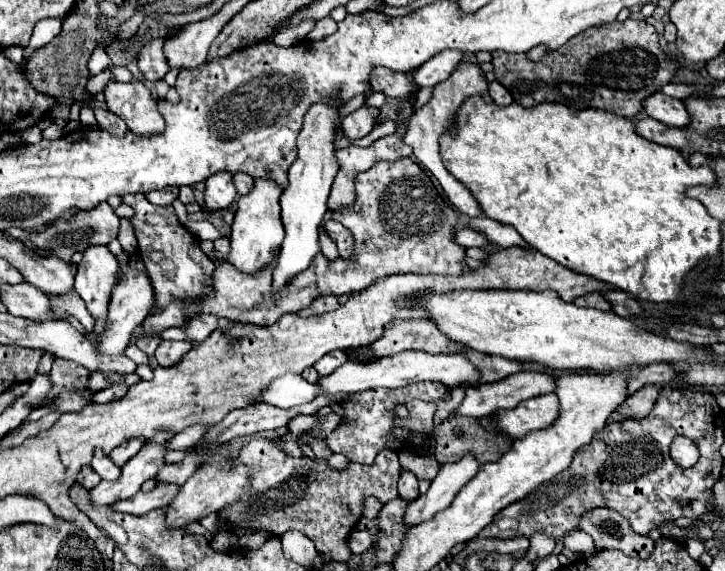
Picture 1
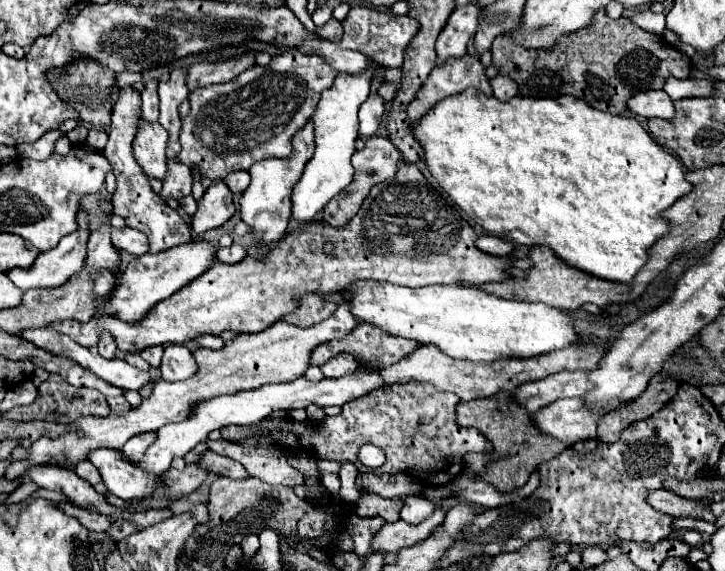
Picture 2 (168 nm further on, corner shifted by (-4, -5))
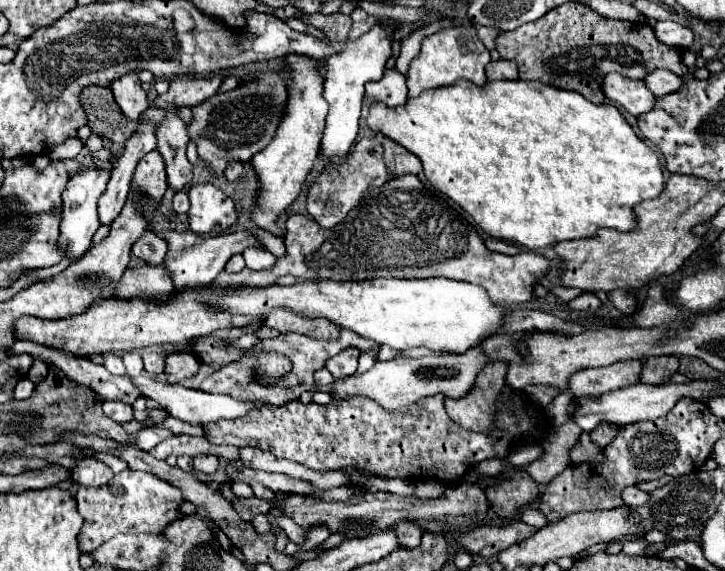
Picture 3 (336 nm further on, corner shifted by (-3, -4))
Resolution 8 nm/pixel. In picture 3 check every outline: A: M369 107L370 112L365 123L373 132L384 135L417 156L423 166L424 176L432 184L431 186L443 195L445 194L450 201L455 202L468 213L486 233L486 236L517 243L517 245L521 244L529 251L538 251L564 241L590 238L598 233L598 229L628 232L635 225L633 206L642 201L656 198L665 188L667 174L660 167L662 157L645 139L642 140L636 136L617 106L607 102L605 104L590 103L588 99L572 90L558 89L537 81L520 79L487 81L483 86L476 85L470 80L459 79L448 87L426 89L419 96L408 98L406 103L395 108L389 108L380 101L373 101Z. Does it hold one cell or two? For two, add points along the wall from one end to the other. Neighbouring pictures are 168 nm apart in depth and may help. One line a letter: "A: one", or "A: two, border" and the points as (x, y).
A: one

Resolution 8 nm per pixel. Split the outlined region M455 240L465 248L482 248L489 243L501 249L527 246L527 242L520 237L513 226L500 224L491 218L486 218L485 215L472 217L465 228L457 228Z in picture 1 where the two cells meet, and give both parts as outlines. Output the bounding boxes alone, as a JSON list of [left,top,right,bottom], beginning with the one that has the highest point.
[[468,215,527,249],[455,226,490,248]]

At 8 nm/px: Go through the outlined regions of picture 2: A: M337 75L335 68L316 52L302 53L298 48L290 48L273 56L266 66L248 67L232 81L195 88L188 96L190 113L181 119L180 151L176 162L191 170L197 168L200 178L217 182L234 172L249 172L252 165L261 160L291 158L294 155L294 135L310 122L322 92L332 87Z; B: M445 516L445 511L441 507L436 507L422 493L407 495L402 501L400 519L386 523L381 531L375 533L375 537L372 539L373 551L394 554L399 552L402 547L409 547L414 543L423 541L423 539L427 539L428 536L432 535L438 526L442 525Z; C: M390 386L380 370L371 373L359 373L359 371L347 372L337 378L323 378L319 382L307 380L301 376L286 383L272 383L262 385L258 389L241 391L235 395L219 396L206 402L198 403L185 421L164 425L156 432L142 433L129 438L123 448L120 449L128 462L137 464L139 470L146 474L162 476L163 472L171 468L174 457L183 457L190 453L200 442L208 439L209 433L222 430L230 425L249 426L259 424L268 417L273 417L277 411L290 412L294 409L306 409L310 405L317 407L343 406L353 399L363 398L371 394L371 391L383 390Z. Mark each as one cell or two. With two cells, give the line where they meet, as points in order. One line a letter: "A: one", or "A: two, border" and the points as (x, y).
A: one
B: two, border (435, 506), (420, 522), (412, 523), (400, 518)
C: two, border (156, 432), (155, 438), (148, 445), (137, 463)

